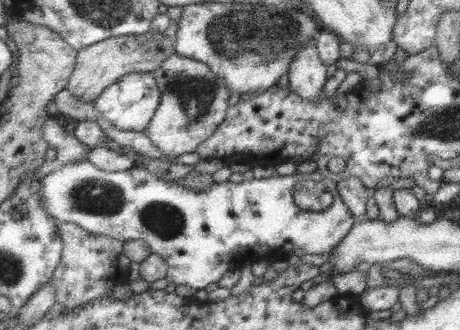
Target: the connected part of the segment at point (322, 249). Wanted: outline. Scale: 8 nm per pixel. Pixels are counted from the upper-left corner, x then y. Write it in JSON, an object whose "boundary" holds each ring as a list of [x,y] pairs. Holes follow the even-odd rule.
{"boundary":[[[90,159],[70,163],[43,179],[42,203],[50,209],[50,215],[59,225],[76,223],[91,233],[114,237],[125,243],[139,240],[150,243],[153,253],[162,255],[169,265],[167,280],[175,286],[186,285],[197,290],[220,281],[224,273],[247,262],[269,257],[301,257],[306,253],[329,254],[355,225],[350,209],[340,197],[337,182],[317,171],[283,176],[276,174],[252,181],[230,179],[202,189],[188,189],[177,181],[164,180],[160,172],[155,172],[154,167],[148,171],[138,165],[132,169],[110,172],[100,169]],[[303,178],[324,182],[333,195],[330,207],[322,211],[306,211],[296,205],[293,189],[295,183]]]}

